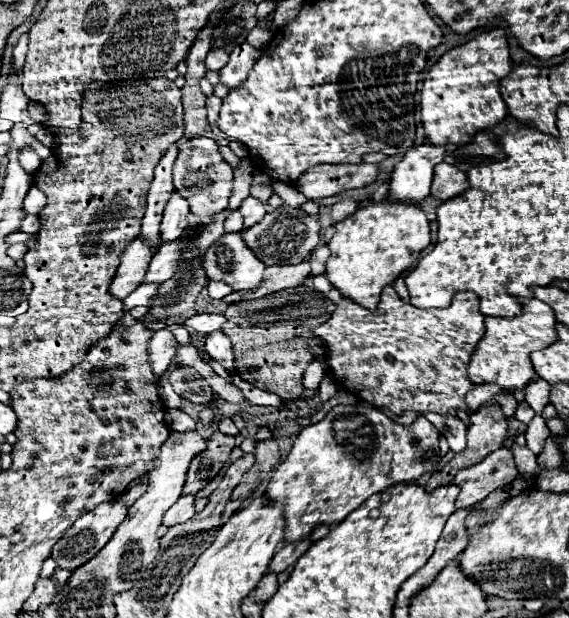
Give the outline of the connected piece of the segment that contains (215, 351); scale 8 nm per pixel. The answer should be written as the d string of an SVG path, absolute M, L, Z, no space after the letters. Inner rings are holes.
M218 330L218 332L208 334L205 350L213 359L220 360L220 364L224 364L224 368L228 368L228 372L236 372L234 370L234 356L232 356L230 338L224 332Z

